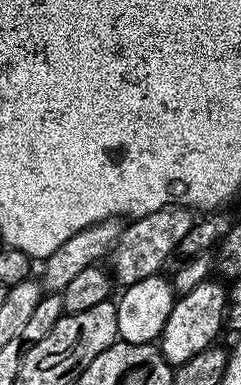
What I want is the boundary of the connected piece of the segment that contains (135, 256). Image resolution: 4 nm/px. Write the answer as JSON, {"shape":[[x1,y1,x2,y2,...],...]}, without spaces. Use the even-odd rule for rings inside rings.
{"shape":[[179,206,154,210,149,216,138,216,131,221,132,224,121,231,116,239,116,245,112,247,110,261,110,276,117,285,127,286,134,282,142,282,142,278,150,278,161,271,160,267,176,251,178,242,194,226,193,213,189,209]]}

